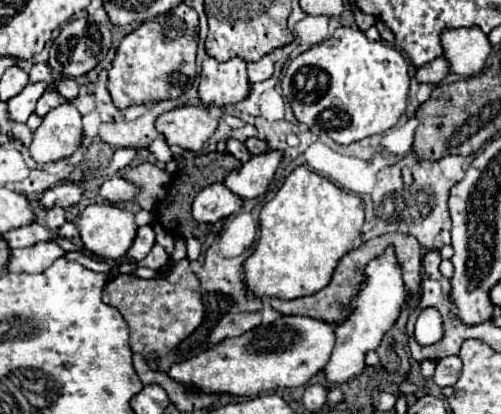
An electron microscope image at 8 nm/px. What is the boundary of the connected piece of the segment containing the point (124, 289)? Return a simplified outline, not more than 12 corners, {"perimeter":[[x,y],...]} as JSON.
{"perimeter":[[189,260],[163,276],[119,274],[103,288],[155,360],[203,320]]}

